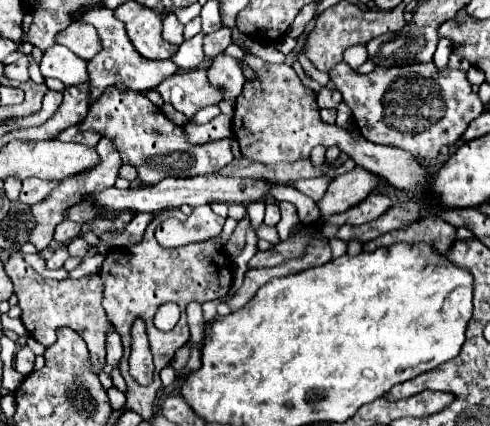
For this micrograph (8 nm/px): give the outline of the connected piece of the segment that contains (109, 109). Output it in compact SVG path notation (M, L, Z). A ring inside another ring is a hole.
M114 86L106 88L106 92L90 106L88 116L76 124L80 130L96 130L98 134L102 134L104 138L110 138L114 142L114 148L120 152L122 164L132 164L138 172L138 180L142 184L158 184L160 180L174 176L174 178L190 178L190 176L202 176L202 174L210 174L216 172L220 168L224 168L228 162L234 160L232 156L232 138L226 140L218 140L218 142L210 142L210 144L202 144L202 146L192 146L186 142L186 138L182 136L182 126L176 126L174 122L170 122L160 108L156 108L146 94L142 92L118 92ZM154 130L160 132L160 136L154 136Z

